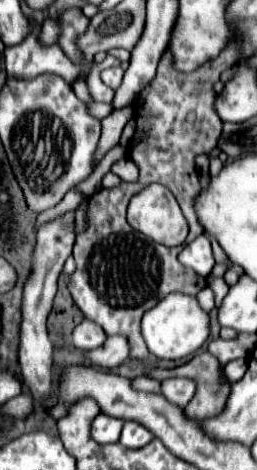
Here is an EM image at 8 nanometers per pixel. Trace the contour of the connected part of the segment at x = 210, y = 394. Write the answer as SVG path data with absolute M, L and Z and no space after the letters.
M203 351L195 355L191 361L187 361L185 365L179 365L173 369L149 369L145 371L145 375L157 381L169 379L169 377L193 379L197 385L197 391L195 391L195 397L185 407L185 413L187 417L193 417L193 419L207 419L207 417L215 417L215 413L221 413L227 401L231 383L227 377L223 383L219 383L221 371L223 371L223 365L219 363L219 359L213 357L209 351Z

